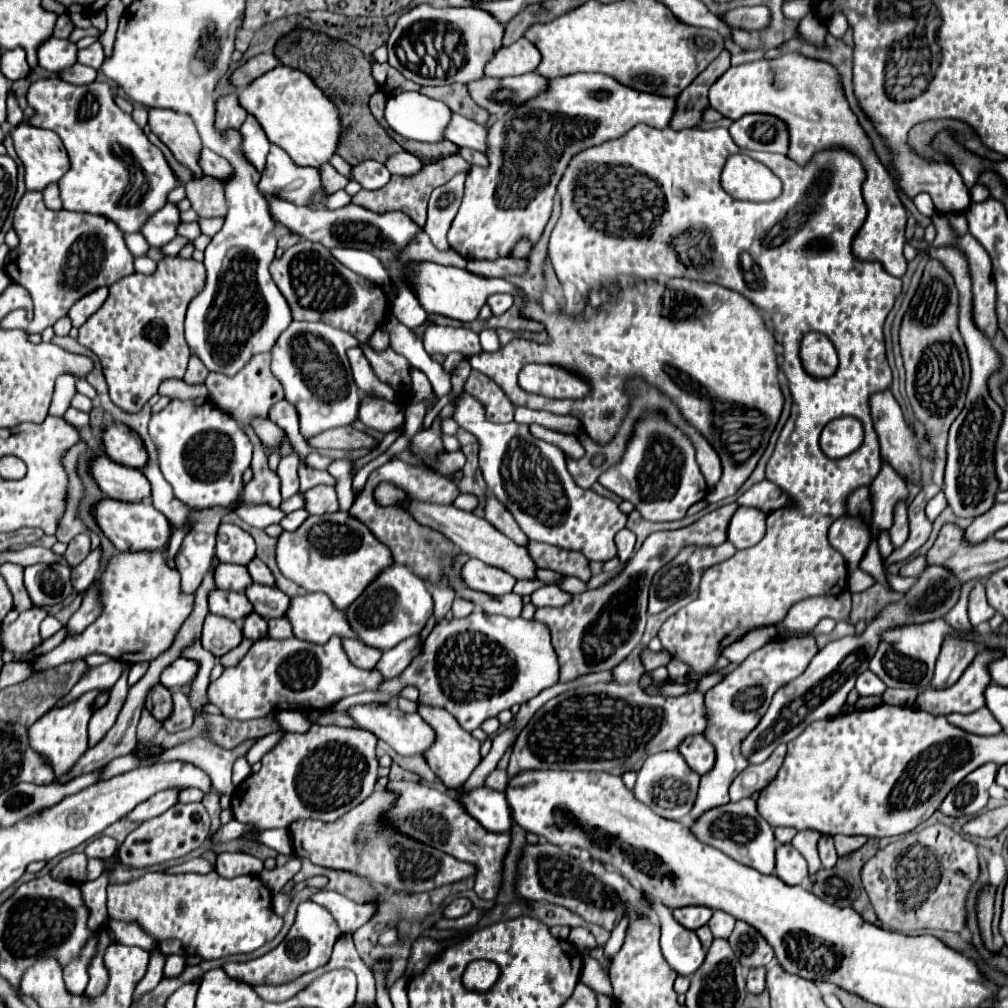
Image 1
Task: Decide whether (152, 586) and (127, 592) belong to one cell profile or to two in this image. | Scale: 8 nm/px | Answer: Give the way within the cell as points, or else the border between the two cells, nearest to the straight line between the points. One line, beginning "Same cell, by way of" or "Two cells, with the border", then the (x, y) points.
Same cell, by way of (139, 593)

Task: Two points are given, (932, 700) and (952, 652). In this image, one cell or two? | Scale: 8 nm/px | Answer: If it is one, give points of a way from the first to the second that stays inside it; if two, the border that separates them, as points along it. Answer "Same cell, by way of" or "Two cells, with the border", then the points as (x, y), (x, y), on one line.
Two cells, with the border (933, 689), (947, 690), (949, 687), (955, 686), (955, 683), (959, 682), (963, 673), (974, 662), (979, 650)

